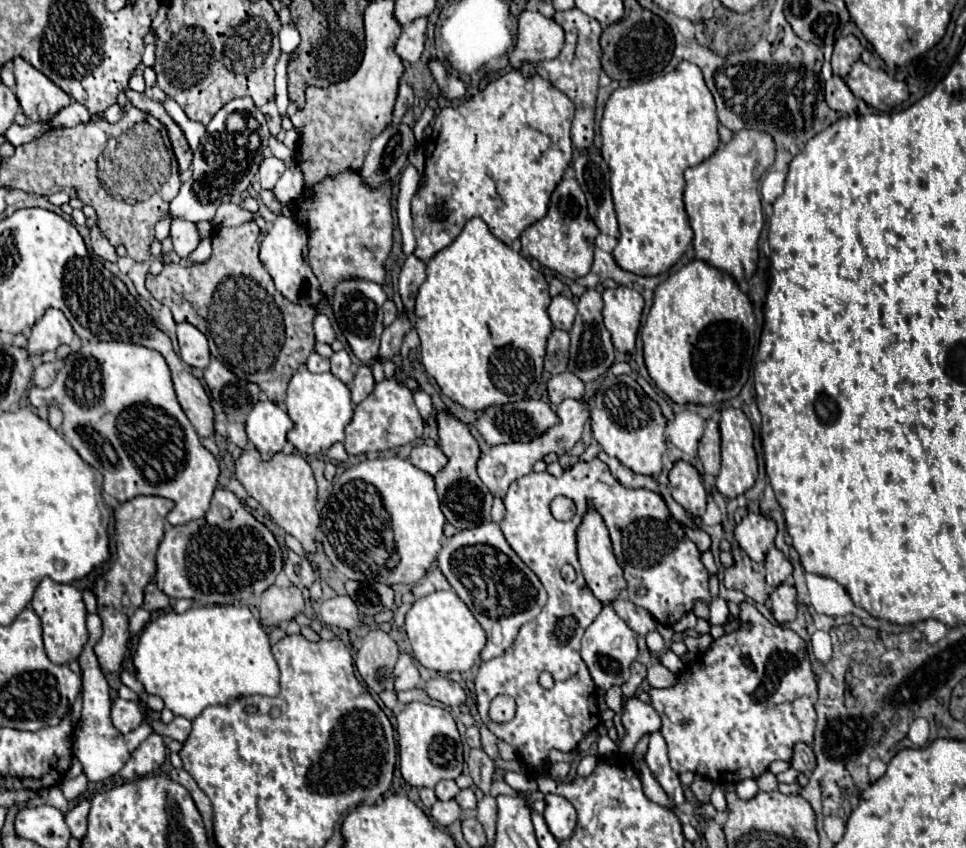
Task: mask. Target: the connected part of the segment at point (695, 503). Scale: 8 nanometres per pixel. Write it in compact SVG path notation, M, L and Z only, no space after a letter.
M677 460L669 472L669 488L675 498L693 518L703 516L707 494L699 472L685 460Z

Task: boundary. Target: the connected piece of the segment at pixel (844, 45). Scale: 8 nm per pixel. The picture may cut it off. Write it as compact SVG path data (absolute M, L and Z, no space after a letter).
M855 36L838 37L830 61L833 74L845 78L849 74L849 68L853 66L853 62L860 59L861 50L863 48Z

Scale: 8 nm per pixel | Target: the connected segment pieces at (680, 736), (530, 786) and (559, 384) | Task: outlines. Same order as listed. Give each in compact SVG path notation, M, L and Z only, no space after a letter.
M747 602L741 604L739 618L751 624L751 628L739 628L737 632L713 640L711 648L699 656L699 666L683 670L675 686L649 690L651 706L663 720L661 734L669 748L671 768L677 774L691 770L699 776L707 776L715 784L737 784L747 778L757 780L767 772L771 762L791 762L797 742L813 744L817 682L807 658L805 640L789 628L767 622L763 614Z
M507 772L505 774L505 782L515 790L523 790L523 792L525 790L537 790L535 778L527 776L525 772Z
M565 370L557 376L551 376L547 390L549 390L549 400L553 404L561 404L565 398L577 398L579 400L585 394L583 382L569 370Z

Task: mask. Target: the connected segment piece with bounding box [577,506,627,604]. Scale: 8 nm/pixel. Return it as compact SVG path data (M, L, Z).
M591 506L585 512L585 516L583 516L583 520L577 528L577 556L579 556L579 562L581 562L585 582L599 602L609 604L621 594L621 590L627 588L625 578L623 578L623 570L617 564L615 554L613 554L613 546L611 546L611 540L609 540L607 526L603 524L603 518L599 516L599 512L595 512L595 508L591 508Z

